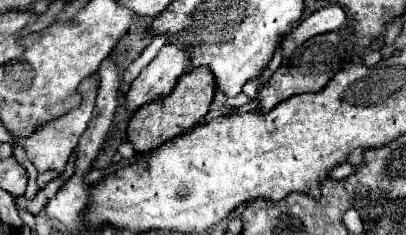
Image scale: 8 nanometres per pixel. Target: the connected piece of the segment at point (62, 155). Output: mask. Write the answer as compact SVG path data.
M91 75L91 77L83 79L83 85L79 85L79 93L81 93L81 97L83 97L83 101L81 101L79 107L75 107L75 109L67 111L65 115L53 119L51 123L43 125L41 131L35 131L29 139L25 139L25 141L21 143L39 173L43 173L43 171L47 171L47 169L55 169L55 171L63 171L63 169L65 169L65 163L67 163L71 151L77 147L79 137L83 135L83 131L87 129L89 121L93 119L95 97L97 97L97 75Z

